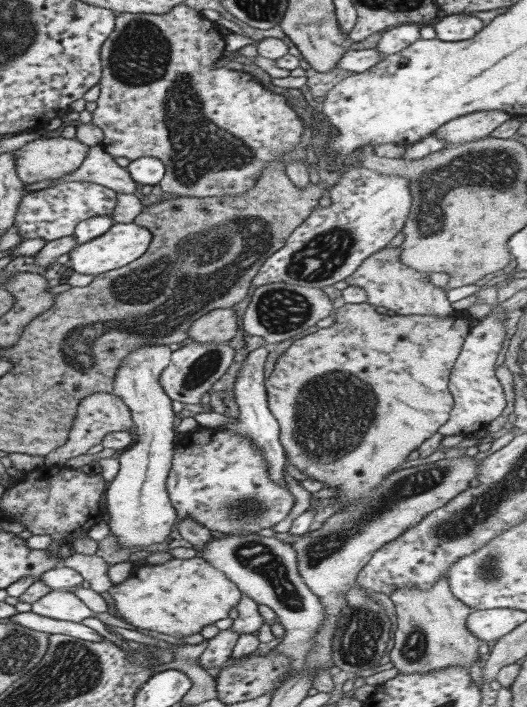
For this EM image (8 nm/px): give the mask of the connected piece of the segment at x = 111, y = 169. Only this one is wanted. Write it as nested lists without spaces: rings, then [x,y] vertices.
[[[101,145],[91,146],[83,162],[70,174],[53,179],[51,186],[70,181],[81,181],[106,186],[116,193],[133,194],[136,182],[129,177],[127,169],[119,167],[113,159],[114,157],[107,154]]]

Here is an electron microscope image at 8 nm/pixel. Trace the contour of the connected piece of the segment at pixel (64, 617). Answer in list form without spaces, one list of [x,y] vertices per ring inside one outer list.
[[[69,590],[47,592],[30,604],[30,611],[45,618],[74,623],[80,623],[89,616],[97,616]]]

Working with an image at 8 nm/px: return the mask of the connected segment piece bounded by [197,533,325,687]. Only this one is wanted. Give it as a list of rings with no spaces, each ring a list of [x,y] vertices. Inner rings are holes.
[[[256,533],[225,535],[222,538],[211,537],[201,553],[197,556],[209,562],[212,568],[219,570],[241,594],[251,598],[256,605],[265,605],[275,612],[276,622],[284,628],[283,637],[270,652],[283,654],[291,660],[291,669],[287,675],[277,681],[282,686],[287,678],[305,668],[305,656],[313,648],[313,639],[319,626],[325,620],[323,605],[317,595],[313,595],[303,583],[296,566],[296,554],[289,544],[275,539],[263,537]]]

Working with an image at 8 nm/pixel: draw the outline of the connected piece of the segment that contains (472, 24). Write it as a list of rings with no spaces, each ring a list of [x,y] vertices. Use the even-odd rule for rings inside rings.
[[[451,14],[433,26],[435,39],[445,42],[467,40],[483,29],[483,22],[475,16]]]

